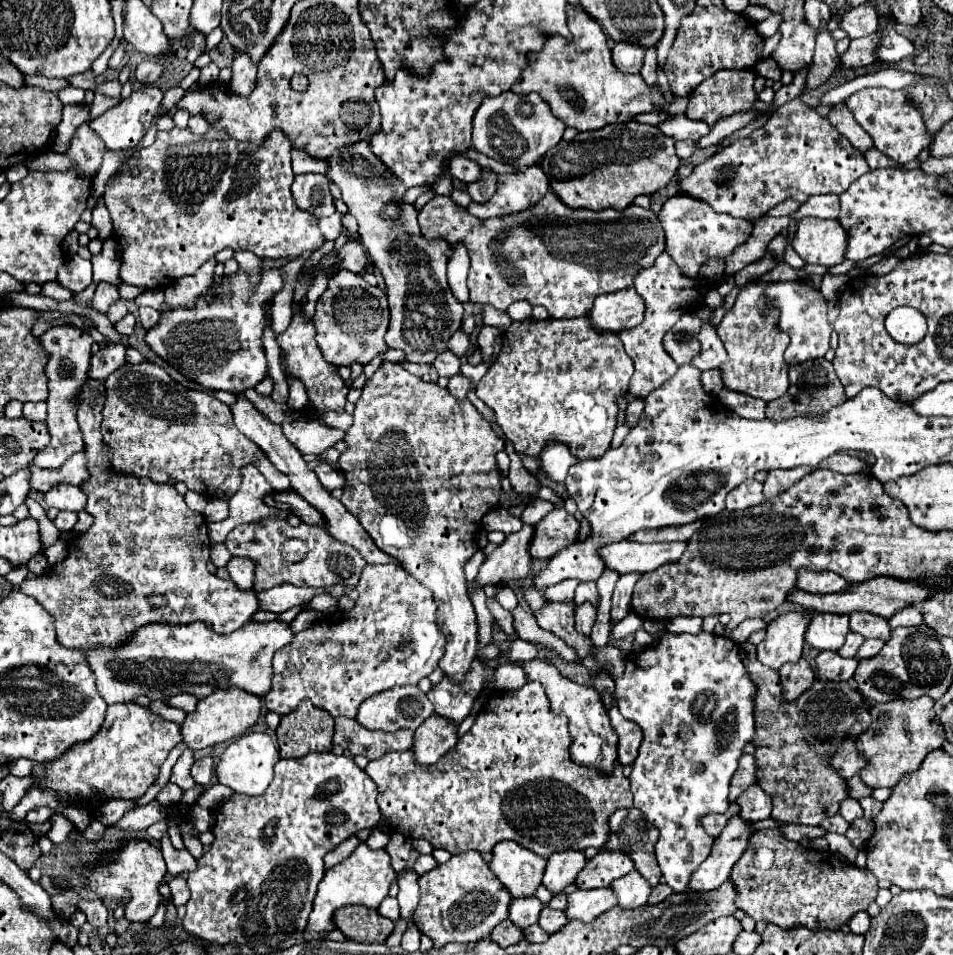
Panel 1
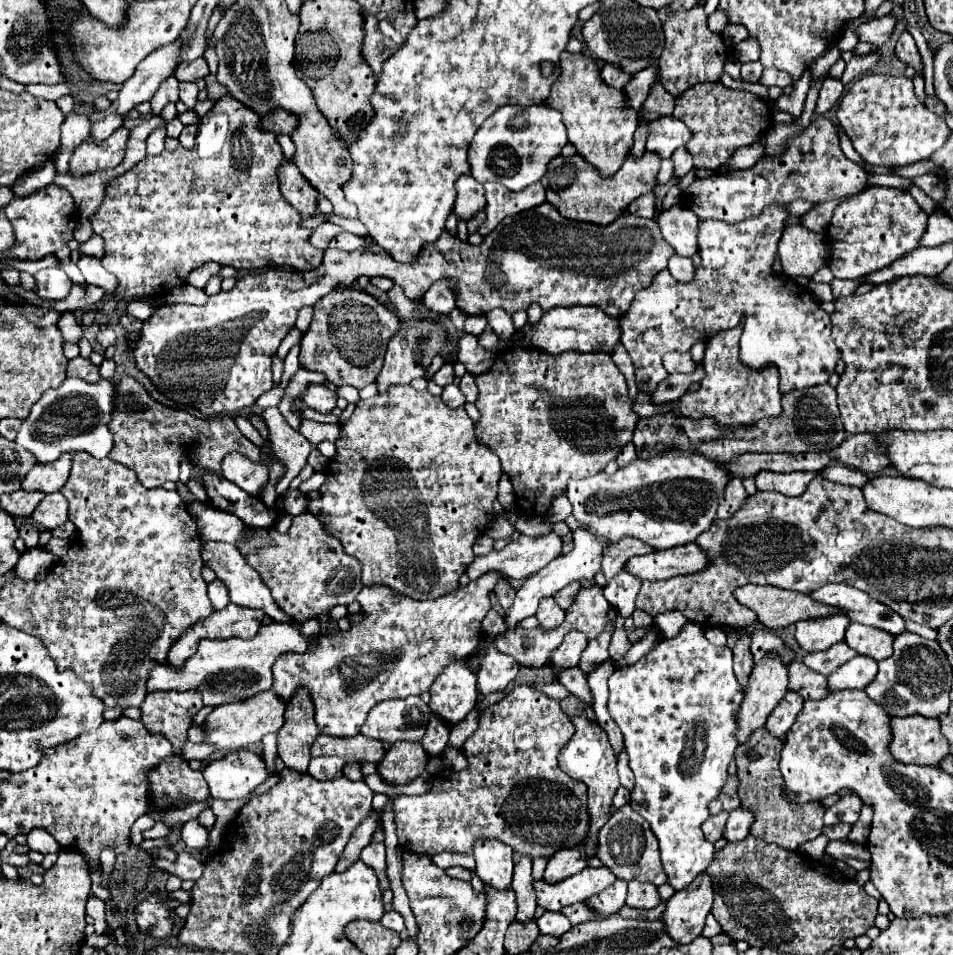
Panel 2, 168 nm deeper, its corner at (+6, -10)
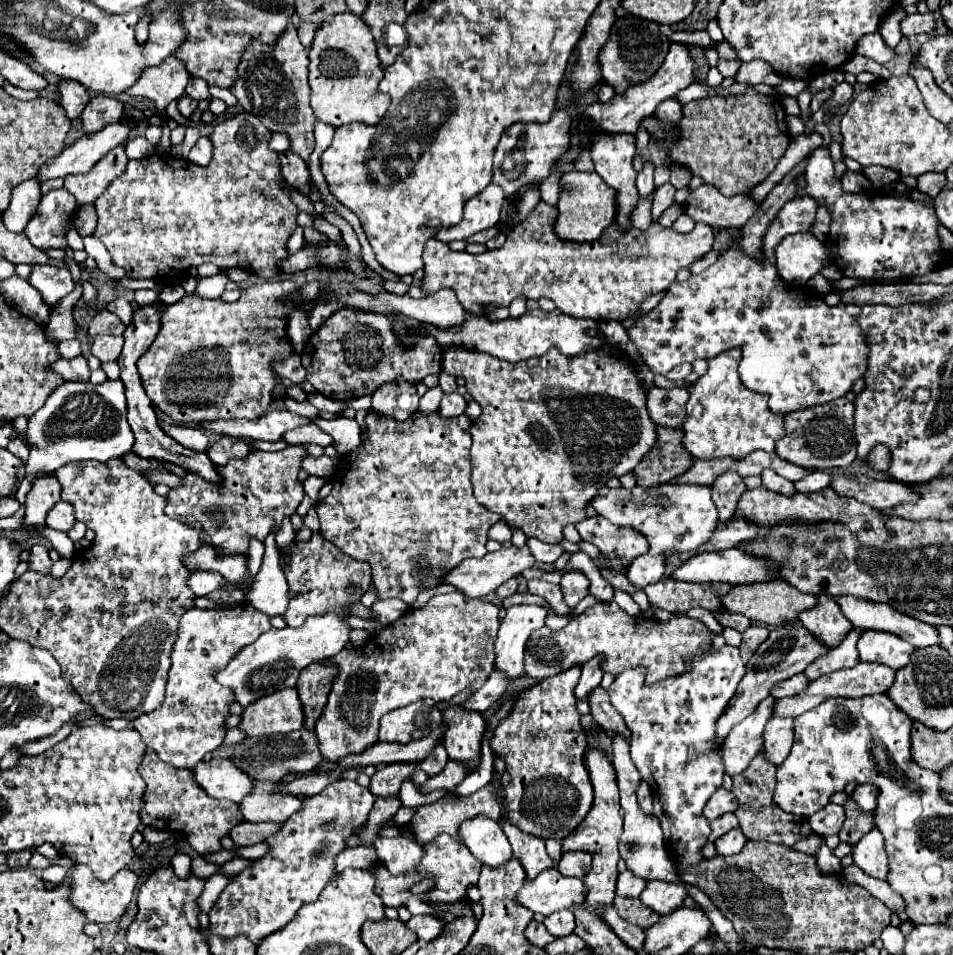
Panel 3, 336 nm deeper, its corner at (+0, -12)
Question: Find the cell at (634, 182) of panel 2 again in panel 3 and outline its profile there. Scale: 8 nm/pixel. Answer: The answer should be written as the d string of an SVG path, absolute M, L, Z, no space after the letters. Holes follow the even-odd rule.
M570 171L560 179L560 201L558 201L558 219L554 223L554 233L562 241L588 243L598 239L598 235L614 223L616 205L614 205L614 189L610 189L598 173L580 173Z

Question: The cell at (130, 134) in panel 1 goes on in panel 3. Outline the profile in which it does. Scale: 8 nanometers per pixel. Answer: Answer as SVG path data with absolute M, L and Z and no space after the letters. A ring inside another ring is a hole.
M118 145L110 153L106 153L98 165L90 169L90 173L84 175L70 175L64 179L66 191L70 191L76 197L76 205L92 205L104 191L106 187L124 173L128 163L128 157L124 153L124 145Z

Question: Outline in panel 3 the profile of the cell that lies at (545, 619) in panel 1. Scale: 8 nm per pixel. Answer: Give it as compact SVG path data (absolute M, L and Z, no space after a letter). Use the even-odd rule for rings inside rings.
M530 579L528 581L528 593L534 593L534 595L542 595L552 611L560 613L560 615L568 615L570 613L570 607L564 603L562 599L562 591L560 591L560 585L558 583L548 583L548 581L538 581L538 579Z

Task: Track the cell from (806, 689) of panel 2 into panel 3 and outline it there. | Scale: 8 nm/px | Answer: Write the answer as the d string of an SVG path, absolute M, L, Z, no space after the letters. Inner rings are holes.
M798 673L798 675L794 675L794 677L786 679L786 681L778 681L778 683L770 689L770 695L772 695L774 699L778 699L778 697L792 697L792 695L802 693L802 689L806 689L806 685L808 685L806 675L804 675L804 673Z

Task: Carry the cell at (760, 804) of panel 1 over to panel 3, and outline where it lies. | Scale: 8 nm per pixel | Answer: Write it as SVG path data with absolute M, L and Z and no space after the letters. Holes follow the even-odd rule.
M734 829L730 833L726 833L722 839L718 839L714 845L716 845L716 853L718 855L734 855L734 853L740 853L740 849L744 847L748 839L744 837L744 833L740 829Z

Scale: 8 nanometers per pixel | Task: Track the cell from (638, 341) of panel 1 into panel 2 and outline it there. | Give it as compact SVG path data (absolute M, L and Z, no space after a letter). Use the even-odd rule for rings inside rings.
M768 207L760 219L746 219L744 223L720 223L720 221L700 221L698 229L698 247L702 263L696 269L694 281L678 283L668 269L660 271L650 287L640 289L630 305L630 309L620 317L622 327L622 345L626 347L628 355L632 357L632 365L636 369L636 385L640 391L652 395L654 389L666 379L666 369L662 365L662 355L668 351L690 351L696 339L704 339L714 335L718 329L734 327L736 323L743 323L741 335L741 349L739 357L742 363L760 369L768 363L776 365L780 371L780 391L788 393L792 389L800 389L806 385L826 383L832 375L836 361L840 359L838 349L834 345L830 333L830 315L822 309L812 293L796 283L792 277L772 275L772 261L776 255L776 243L782 237L782 227L788 219L786 207Z

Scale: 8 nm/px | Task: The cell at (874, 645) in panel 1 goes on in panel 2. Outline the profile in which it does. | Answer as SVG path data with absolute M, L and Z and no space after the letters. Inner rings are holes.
M856 655L854 659L838 667L838 671L828 675L828 685L832 687L832 691L862 689L876 677L876 671L878 671L878 665L872 657Z

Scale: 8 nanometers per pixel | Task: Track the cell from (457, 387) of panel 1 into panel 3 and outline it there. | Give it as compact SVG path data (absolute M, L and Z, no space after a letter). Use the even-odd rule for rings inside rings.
M450 393L450 395L444 395L444 397L442 397L438 413L440 413L440 417L450 419L450 417L458 417L458 415L462 415L464 409L466 409L466 401L464 401L464 397L462 397L460 393Z

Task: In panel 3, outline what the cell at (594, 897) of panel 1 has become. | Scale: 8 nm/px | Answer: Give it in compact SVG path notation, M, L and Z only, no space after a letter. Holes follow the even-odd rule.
M626 869L626 871L620 873L620 877L618 877L616 895L622 895L622 897L638 897L638 895L644 891L644 887L646 887L646 881Z

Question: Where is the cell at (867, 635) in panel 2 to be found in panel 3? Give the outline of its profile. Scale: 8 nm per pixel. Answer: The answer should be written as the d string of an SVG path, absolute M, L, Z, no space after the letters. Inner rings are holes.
M866 631L858 641L860 661L882 663L892 669L906 667L910 663L910 655L914 653L914 649L914 645L884 631Z

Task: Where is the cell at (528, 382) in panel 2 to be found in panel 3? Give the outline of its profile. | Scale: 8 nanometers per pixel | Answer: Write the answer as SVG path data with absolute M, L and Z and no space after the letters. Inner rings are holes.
M604 345L600 349L581 353L576 356L565 356L557 349L551 349L542 357L530 358L530 361L510 363L508 361L498 361L496 357L490 357L486 353L470 353L470 349L448 349L442 357L442 371L454 377L464 377L466 379L466 389L472 395L472 399L482 407L482 415L472 423L472 485L474 485L474 497L476 501L486 507L492 513L498 513L504 517L506 525L510 529L520 529L526 537L536 537L544 543L558 545L564 535L562 529L570 523L578 523L586 519L586 505L596 497L598 489L608 483L612 477L622 477L642 461L642 457L652 449L656 441L656 425L650 421L648 411L646 411L646 391L642 383L636 379L634 369L630 367L630 361L624 351Z

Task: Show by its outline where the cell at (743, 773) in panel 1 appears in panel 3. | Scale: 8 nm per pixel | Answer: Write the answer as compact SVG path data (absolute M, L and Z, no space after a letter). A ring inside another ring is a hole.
M720 787L718 793L714 793L714 795L708 799L708 803L706 803L706 807L702 809L702 813L704 813L704 817L706 817L708 821L714 821L714 819L718 819L720 815L724 815L724 813L728 813L728 811L734 811L734 809L736 809L734 795L732 795L730 791L726 791L724 787Z

